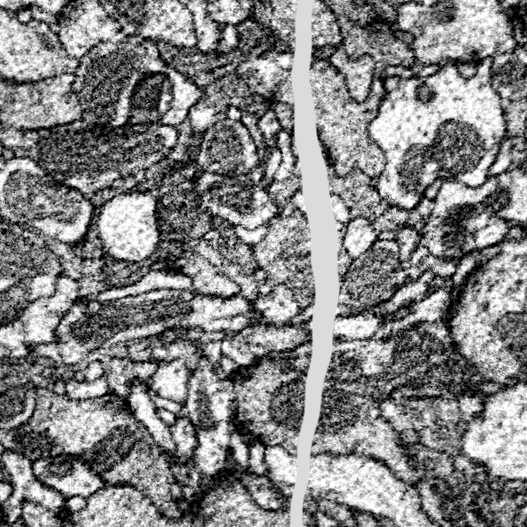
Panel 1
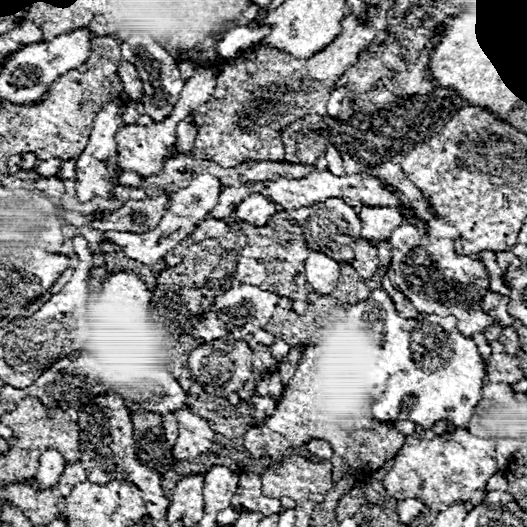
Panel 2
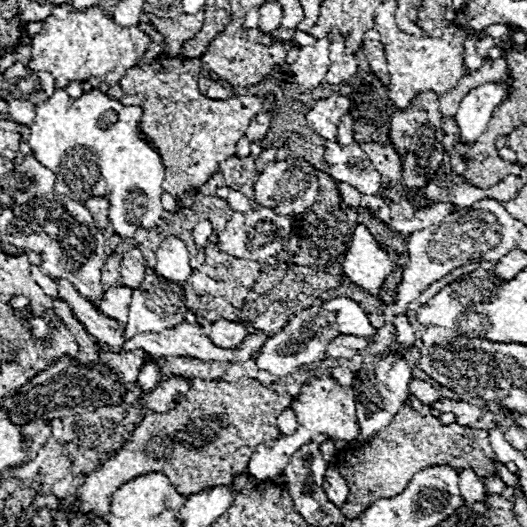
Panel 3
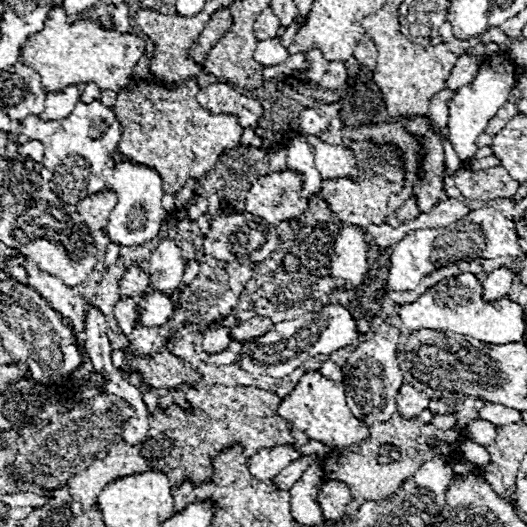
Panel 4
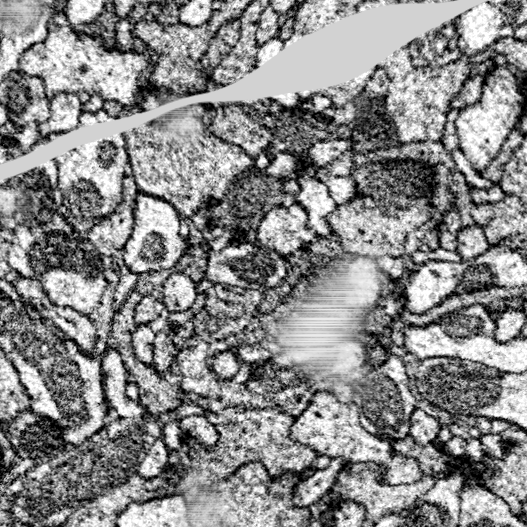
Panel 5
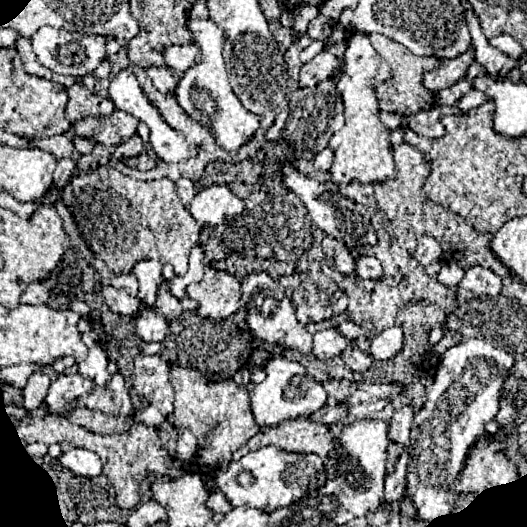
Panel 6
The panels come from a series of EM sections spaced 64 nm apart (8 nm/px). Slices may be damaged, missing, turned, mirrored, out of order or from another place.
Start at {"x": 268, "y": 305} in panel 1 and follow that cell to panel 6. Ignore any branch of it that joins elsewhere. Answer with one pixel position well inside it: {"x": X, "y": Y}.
{"x": 368, "y": 266}

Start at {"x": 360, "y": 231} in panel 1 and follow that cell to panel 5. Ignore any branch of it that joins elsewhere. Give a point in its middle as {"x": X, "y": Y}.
{"x": 181, "y": 291}

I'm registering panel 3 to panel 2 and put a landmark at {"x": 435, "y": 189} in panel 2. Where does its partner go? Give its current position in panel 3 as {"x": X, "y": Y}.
{"x": 52, "y": 321}

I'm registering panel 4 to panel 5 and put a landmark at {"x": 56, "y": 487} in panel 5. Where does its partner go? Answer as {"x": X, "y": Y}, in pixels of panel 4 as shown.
{"x": 37, "y": 459}

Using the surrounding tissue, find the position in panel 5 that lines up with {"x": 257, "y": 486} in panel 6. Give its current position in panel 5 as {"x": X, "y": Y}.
{"x": 90, "y": 162}

